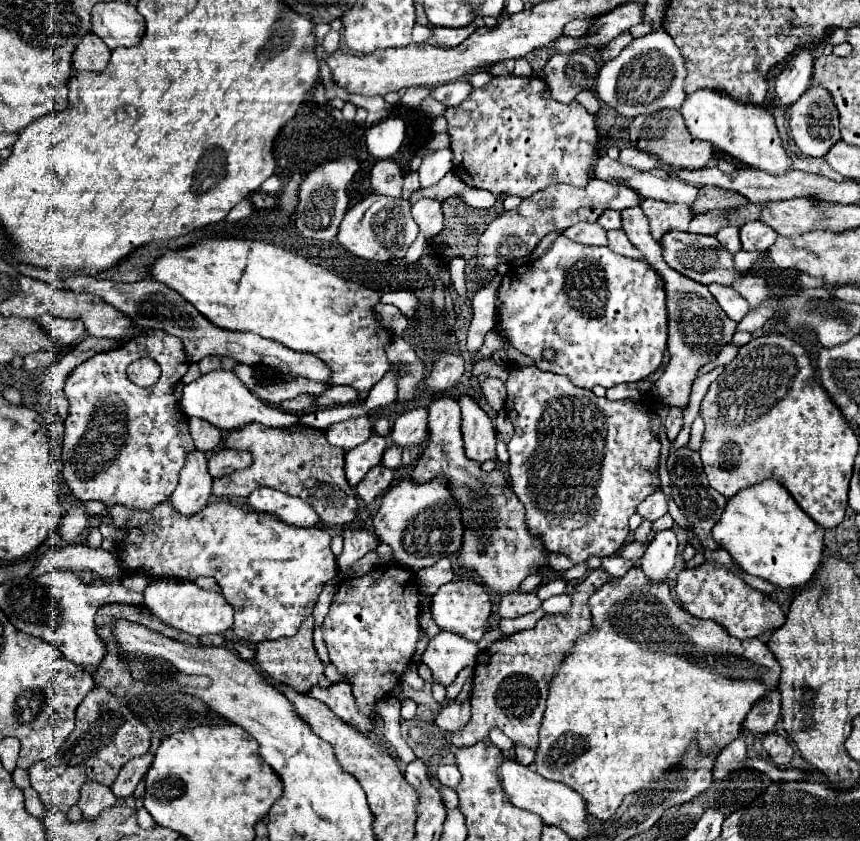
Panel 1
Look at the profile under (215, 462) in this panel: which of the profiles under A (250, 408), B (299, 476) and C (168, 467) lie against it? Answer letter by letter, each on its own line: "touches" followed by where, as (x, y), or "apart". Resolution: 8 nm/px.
A: apart
B: touches (241, 449)
C: apart

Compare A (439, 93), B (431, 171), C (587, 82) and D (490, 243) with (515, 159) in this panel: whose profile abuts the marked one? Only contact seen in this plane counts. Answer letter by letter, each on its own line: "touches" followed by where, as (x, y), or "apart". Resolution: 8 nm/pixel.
A: touches (463, 100)
B: touches (452, 158)
C: touches (554, 97)
D: touches (559, 183)

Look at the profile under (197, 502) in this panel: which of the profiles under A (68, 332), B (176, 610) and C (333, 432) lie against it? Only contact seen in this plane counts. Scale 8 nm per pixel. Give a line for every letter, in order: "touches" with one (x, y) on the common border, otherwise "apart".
A: apart
B: apart
C: apart

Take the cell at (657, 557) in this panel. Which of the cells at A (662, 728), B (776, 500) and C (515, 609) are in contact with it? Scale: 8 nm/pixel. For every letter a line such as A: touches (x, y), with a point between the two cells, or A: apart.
A: touches (648, 575)
B: apart
C: apart

